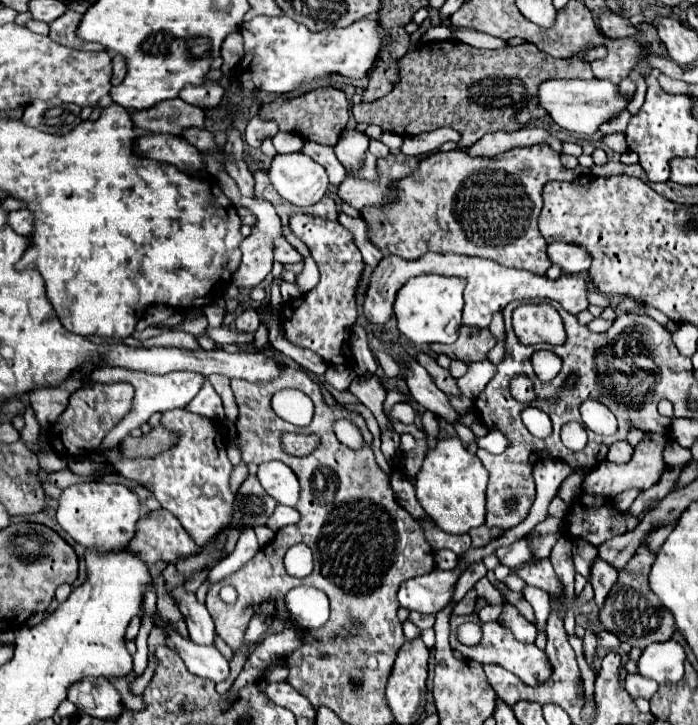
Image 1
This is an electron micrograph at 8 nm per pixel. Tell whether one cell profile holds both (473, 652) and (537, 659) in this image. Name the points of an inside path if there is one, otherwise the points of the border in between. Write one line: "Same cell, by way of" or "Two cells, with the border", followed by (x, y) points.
Same cell, by way of (527, 663)

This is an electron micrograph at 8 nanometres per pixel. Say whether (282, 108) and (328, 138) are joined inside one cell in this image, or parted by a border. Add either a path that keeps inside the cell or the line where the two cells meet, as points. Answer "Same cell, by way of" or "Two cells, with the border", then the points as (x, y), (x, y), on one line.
Same cell, by way of (313, 131)

